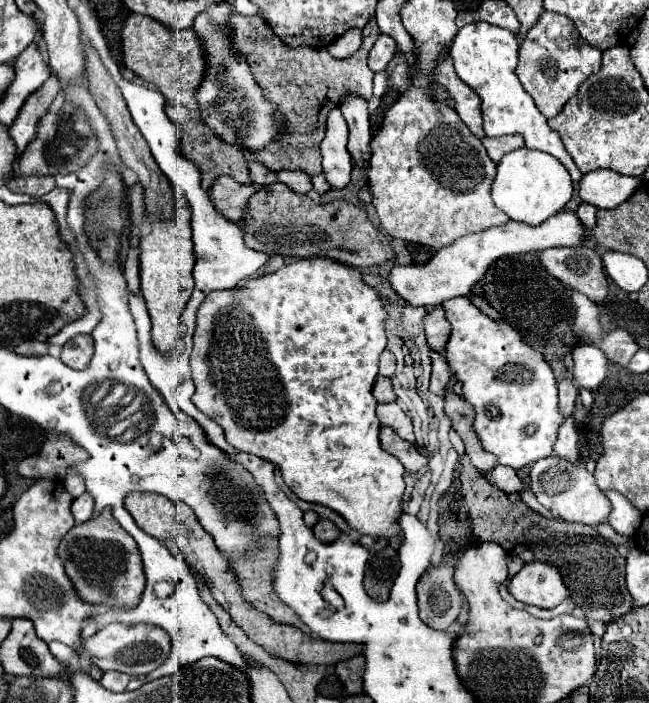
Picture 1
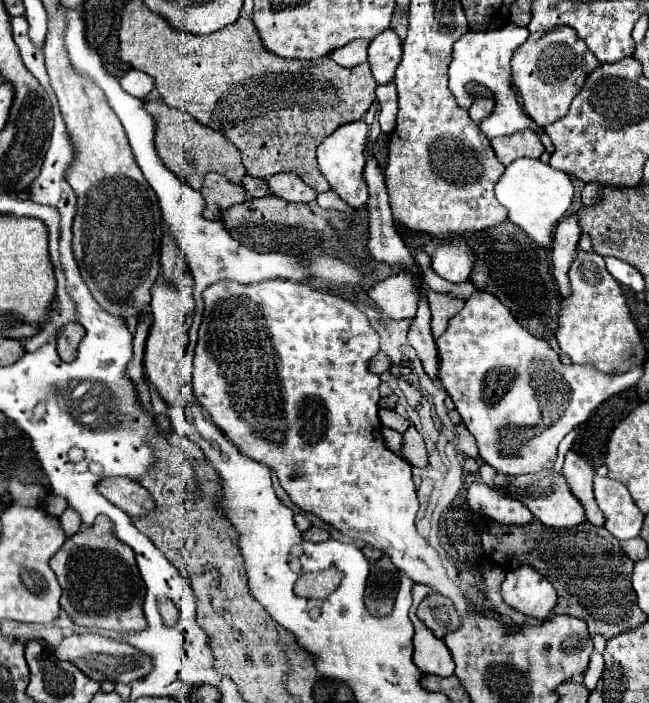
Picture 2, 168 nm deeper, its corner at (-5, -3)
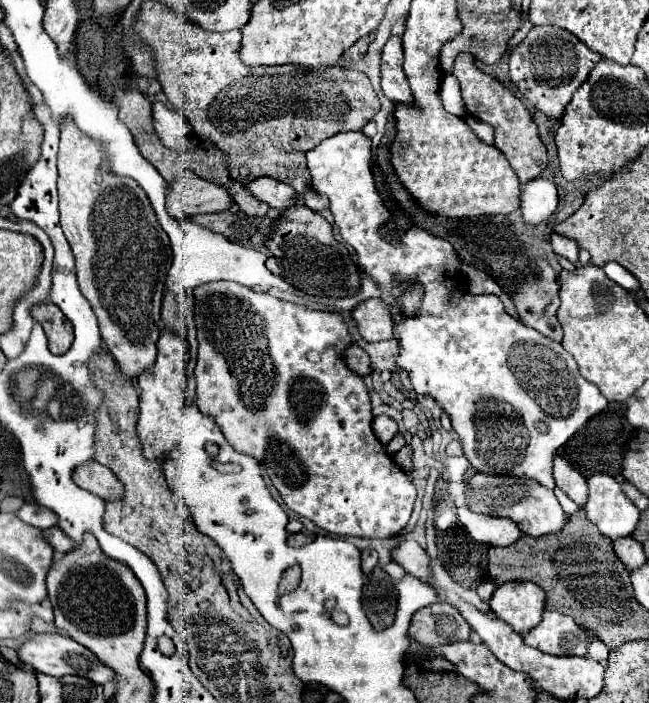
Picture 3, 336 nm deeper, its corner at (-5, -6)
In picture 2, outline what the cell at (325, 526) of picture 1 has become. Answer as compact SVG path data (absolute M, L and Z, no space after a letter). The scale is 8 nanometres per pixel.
M309 527L305 533L301 533L305 541L313 541L313 543L319 543L319 541L325 541L329 539L329 533L325 529L319 529L319 527Z

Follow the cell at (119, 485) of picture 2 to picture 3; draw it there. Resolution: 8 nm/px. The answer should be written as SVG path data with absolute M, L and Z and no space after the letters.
M99 462L81 464L81 468L77 468L77 472L73 474L73 482L79 488L97 494L105 502L119 500L119 498L123 498L123 492L125 492L123 484L117 480L117 476Z

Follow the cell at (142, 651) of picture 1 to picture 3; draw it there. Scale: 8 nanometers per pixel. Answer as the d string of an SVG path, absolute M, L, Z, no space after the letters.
M37 634L29 638L19 650L19 658L23 664L31 664L37 672L45 672L51 676L65 676L65 674L77 674L87 680L93 680L95 684L107 684L115 680L115 672L103 664L89 648L81 646L67 634Z

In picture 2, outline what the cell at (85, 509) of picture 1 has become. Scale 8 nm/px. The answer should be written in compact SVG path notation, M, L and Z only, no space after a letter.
M67 509L67 511L59 517L59 523L61 523L61 529L65 531L67 537L75 535L75 533L81 529L81 519L79 519L79 515L77 515L73 509Z

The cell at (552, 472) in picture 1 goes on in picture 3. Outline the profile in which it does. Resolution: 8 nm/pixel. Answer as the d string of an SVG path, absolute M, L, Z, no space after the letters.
M475 474L469 480L467 504L475 512L491 514L491 516L505 516L519 524L523 534L529 536L543 536L561 532L567 524L565 510L561 508L557 496L551 488L539 484L533 478L517 478L517 476L489 476L489 474Z

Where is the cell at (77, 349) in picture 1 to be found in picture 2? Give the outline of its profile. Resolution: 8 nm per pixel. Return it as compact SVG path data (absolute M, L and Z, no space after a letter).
M71 321L67 323L59 333L57 333L57 353L63 361L73 361L75 353L77 353L77 345L81 341L81 335L85 333L85 329L77 323Z

